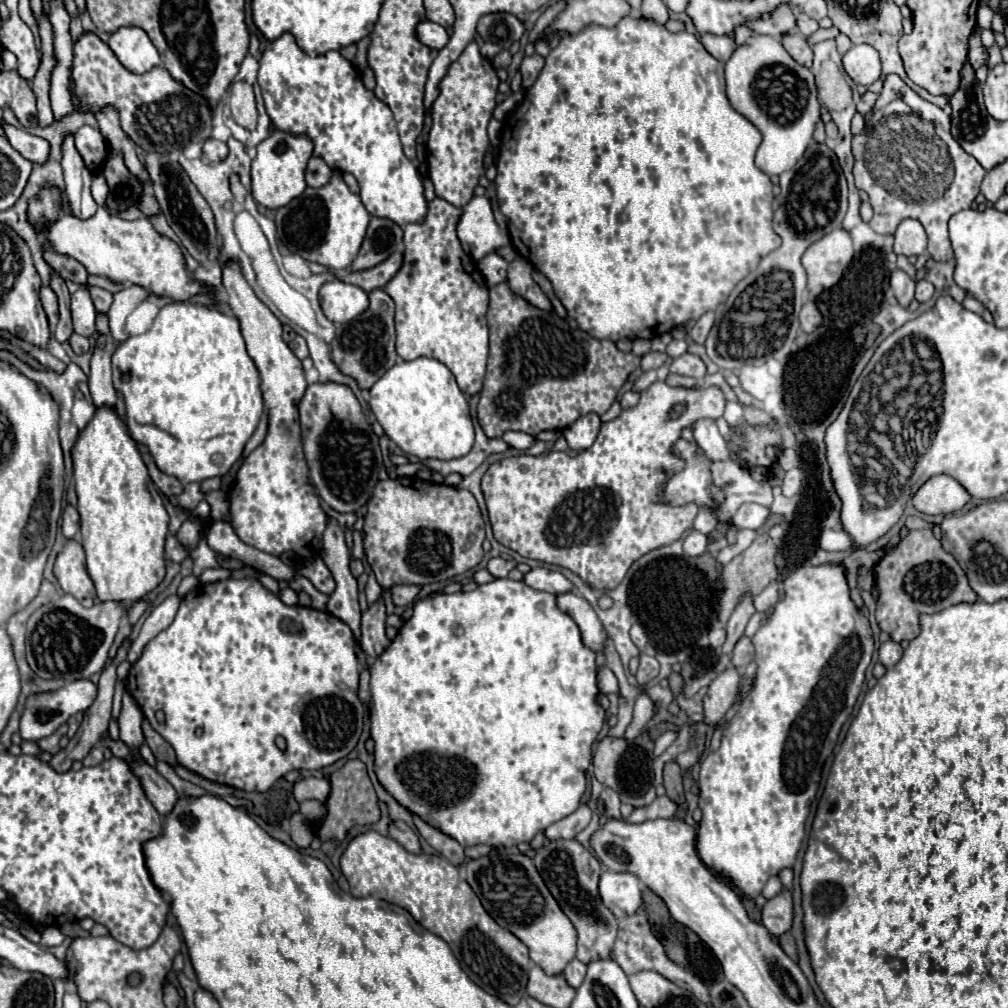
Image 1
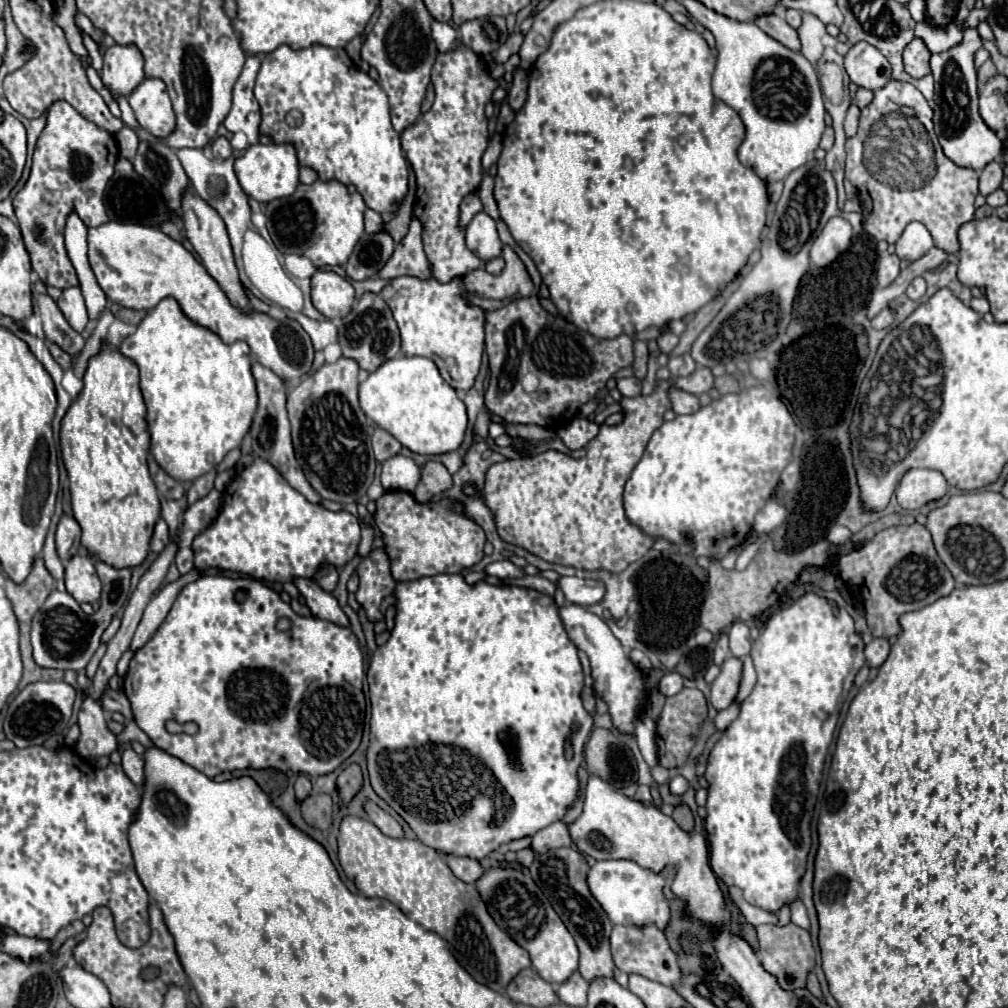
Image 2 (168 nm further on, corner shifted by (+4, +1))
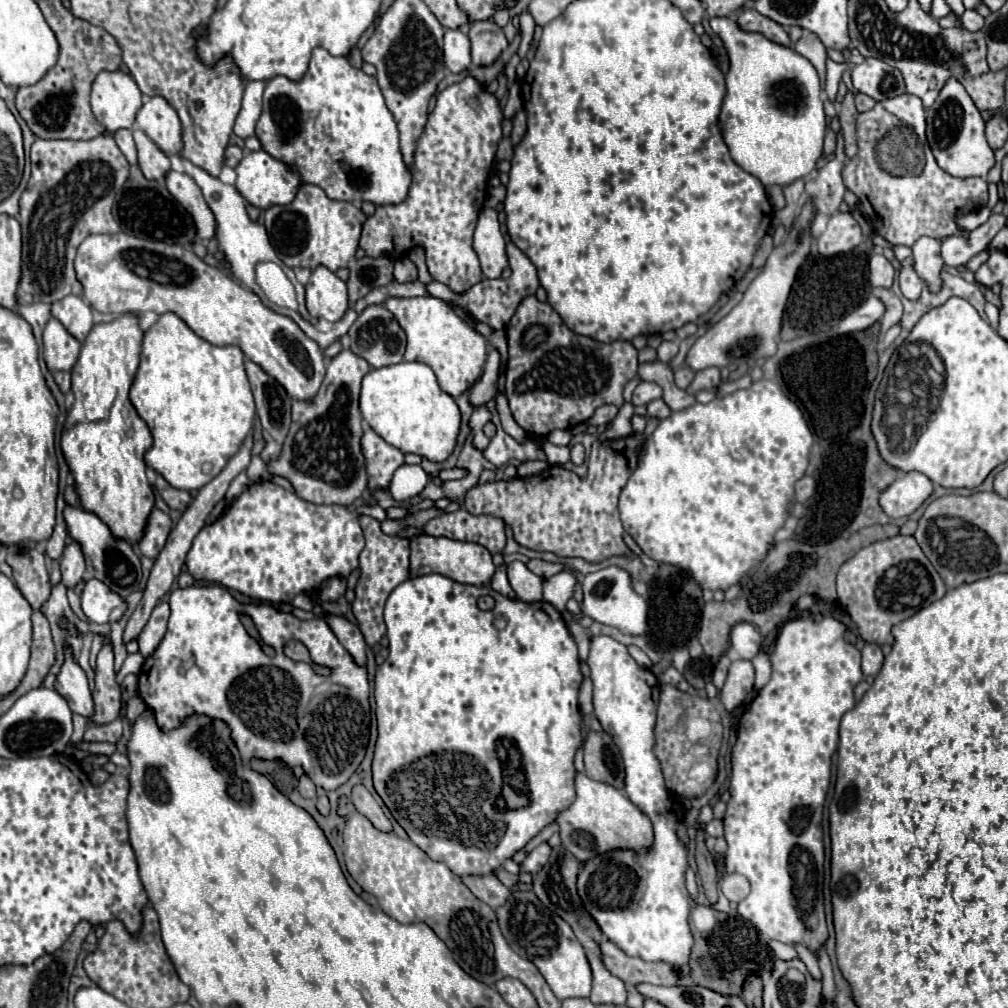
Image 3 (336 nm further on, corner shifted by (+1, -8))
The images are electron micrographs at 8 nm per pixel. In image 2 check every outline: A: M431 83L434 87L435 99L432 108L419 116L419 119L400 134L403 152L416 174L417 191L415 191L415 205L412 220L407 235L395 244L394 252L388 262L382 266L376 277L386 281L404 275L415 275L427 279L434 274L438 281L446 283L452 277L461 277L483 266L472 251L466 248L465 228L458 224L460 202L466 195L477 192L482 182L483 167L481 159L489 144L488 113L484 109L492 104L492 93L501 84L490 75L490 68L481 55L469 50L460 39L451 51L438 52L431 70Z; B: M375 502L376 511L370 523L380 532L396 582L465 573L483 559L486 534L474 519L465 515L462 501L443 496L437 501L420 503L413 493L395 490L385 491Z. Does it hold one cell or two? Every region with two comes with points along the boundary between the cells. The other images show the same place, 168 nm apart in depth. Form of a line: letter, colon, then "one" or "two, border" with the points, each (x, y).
A: two, border (412, 215), (421, 223), (422, 246), (432, 273)
B: one

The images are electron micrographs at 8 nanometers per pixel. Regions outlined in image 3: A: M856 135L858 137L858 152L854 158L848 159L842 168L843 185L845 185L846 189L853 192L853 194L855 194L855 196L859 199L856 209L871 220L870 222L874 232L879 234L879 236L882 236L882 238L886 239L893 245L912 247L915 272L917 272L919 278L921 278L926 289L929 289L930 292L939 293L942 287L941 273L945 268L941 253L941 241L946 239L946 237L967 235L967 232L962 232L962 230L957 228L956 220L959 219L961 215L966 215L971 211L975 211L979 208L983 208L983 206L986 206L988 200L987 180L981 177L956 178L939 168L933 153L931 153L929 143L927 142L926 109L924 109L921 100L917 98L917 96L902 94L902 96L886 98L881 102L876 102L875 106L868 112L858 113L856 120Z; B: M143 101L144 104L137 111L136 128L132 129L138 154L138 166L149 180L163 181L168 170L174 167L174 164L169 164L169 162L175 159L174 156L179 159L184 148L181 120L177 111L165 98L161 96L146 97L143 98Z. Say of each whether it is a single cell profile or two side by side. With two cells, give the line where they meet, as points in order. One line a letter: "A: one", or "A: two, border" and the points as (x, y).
A: two, border (940, 242), (934, 237), (923, 235), (912, 246)
B: two, border (136, 128), (139, 128), (167, 156), (172, 158)

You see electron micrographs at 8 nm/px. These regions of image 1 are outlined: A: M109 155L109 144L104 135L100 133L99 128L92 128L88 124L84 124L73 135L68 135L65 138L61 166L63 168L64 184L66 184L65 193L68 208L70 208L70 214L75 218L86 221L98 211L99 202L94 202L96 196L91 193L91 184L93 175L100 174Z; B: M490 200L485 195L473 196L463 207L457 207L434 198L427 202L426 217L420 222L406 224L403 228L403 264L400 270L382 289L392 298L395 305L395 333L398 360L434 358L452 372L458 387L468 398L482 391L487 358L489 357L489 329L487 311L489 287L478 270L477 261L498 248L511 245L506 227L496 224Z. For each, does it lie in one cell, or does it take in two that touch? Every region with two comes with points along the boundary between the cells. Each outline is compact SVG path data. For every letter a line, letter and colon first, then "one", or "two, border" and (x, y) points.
A: two, border (73, 135), (72, 145), (83, 161), (83, 165), (93, 174)
B: two, border (463, 207), (456, 225), (456, 235), (462, 248), (476, 261)

